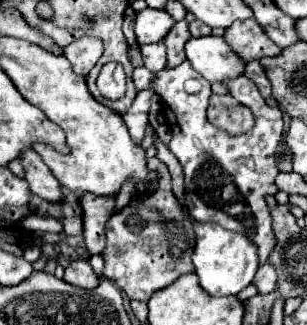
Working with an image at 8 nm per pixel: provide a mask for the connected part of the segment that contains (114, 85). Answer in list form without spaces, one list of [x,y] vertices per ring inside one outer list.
[[[110,62],[102,68],[100,76],[98,76],[98,88],[100,92],[108,98],[108,100],[118,100],[124,96],[126,92],[126,76],[120,64]]]

